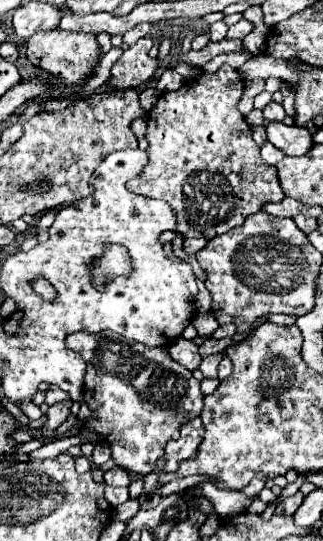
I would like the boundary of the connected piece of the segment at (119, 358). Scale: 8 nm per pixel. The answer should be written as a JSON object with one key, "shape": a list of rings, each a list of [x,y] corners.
{"shape":[[[71,333],[69,339],[65,339],[65,345],[79,353],[87,363],[83,399],[91,409],[91,419],[87,421],[83,435],[51,440],[33,451],[31,459],[54,459],[71,446],[81,445],[89,431],[95,431],[109,443],[119,467],[141,475],[151,473],[155,461],[165,453],[165,443],[177,439],[181,425],[201,413],[203,393],[199,381],[189,369],[177,365],[163,347],[127,341],[117,333]]]}

